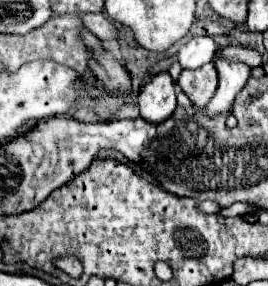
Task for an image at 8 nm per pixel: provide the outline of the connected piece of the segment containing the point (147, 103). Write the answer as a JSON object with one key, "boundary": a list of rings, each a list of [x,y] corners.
{"boundary":[[[168,72],[156,74],[148,84],[142,86],[138,94],[140,116],[152,124],[158,124],[176,108],[176,84]]]}

